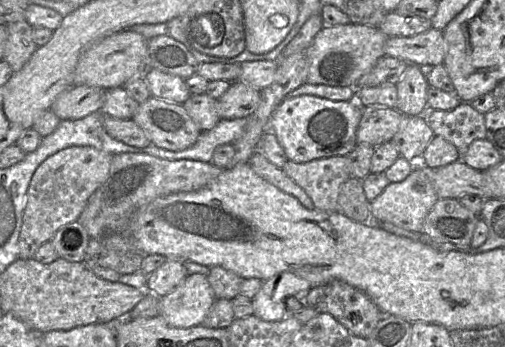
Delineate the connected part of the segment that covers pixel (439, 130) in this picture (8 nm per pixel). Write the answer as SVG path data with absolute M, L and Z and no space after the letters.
M462 102L455 109L448 111L429 110L425 117L433 134L452 143L458 149L461 158L473 141L486 138L484 114L476 111L470 103Z

